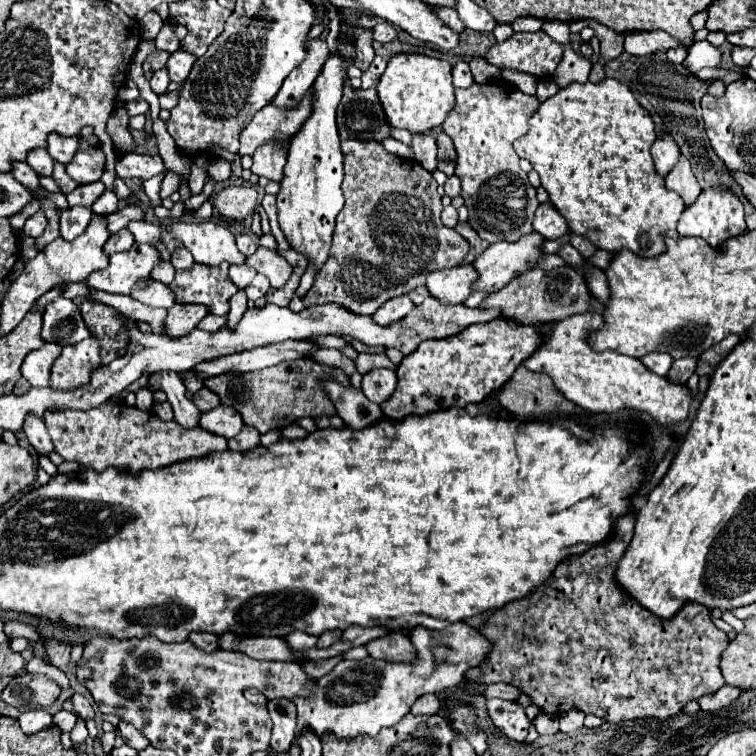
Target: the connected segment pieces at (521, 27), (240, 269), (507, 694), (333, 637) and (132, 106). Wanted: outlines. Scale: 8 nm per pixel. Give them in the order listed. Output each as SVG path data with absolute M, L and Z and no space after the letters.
M520 17L512 23L514 31L540 31L543 20L536 17Z
M246 263L244 265L230 265L230 279L238 289L248 287L248 283L254 279L254 275L256 275L256 271L252 271L252 267L248 267Z
M496 683L496 685L488 685L486 689L486 699L490 697L502 697L502 699L518 699L522 695L522 691L518 687L512 687L508 683Z
M336 629L336 631L326 631L324 635L318 637L318 645L316 645L316 647L326 649L326 647L330 647L332 643L336 643L340 637L342 637L342 631L340 631L340 629Z
M138 97L136 101L130 101L130 103L126 103L126 107L128 107L128 113L134 117L134 115L144 115L144 113L148 113L150 111L150 105L142 99L142 97Z

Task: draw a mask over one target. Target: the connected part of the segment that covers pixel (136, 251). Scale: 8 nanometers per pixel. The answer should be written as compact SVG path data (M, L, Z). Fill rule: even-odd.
M134 243L128 251L110 255L110 265L102 271L94 271L88 277L88 285L106 291L130 295L136 283L150 283L152 269L162 261L156 247Z

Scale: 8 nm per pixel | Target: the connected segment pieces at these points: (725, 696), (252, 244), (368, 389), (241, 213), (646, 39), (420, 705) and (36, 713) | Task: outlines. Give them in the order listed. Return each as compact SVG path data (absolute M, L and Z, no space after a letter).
M724 685L724 687L720 687L716 693L704 695L698 703L700 703L700 709L702 709L702 711L716 711L716 709L722 709L722 707L728 707L730 703L734 703L740 693L742 693L740 687Z
M240 235L240 237L236 237L236 243L238 243L238 249L248 257L248 255L252 255L252 253L256 253L256 249L258 249L258 243L250 237L250 235Z
M378 369L378 371L370 371L364 375L362 391L372 403L380 405L396 391L396 383L398 383L398 377L394 371Z
M230 185L214 195L214 207L228 219L242 221L256 207L256 189L250 185Z
M632 31L624 35L624 43L626 43L626 51L634 53L634 55L648 55L654 51L668 51L672 47L678 47L676 39L668 37L662 31Z
M426 693L426 695L422 695L420 699L414 701L410 713L414 713L414 715L434 715L434 713L438 713L438 709L440 709L438 697L434 693Z
M30 709L18 717L18 723L20 723L24 733L32 735L32 733L38 733L42 729L48 729L52 725L52 715L44 709Z

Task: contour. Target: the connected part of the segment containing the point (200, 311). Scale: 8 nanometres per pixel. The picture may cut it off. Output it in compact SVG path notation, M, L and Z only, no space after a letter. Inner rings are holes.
M176 303L170 307L168 317L166 317L166 333L170 337L180 337L188 335L188 331L196 329L198 323L208 315L208 307L204 305L192 305L192 303Z

